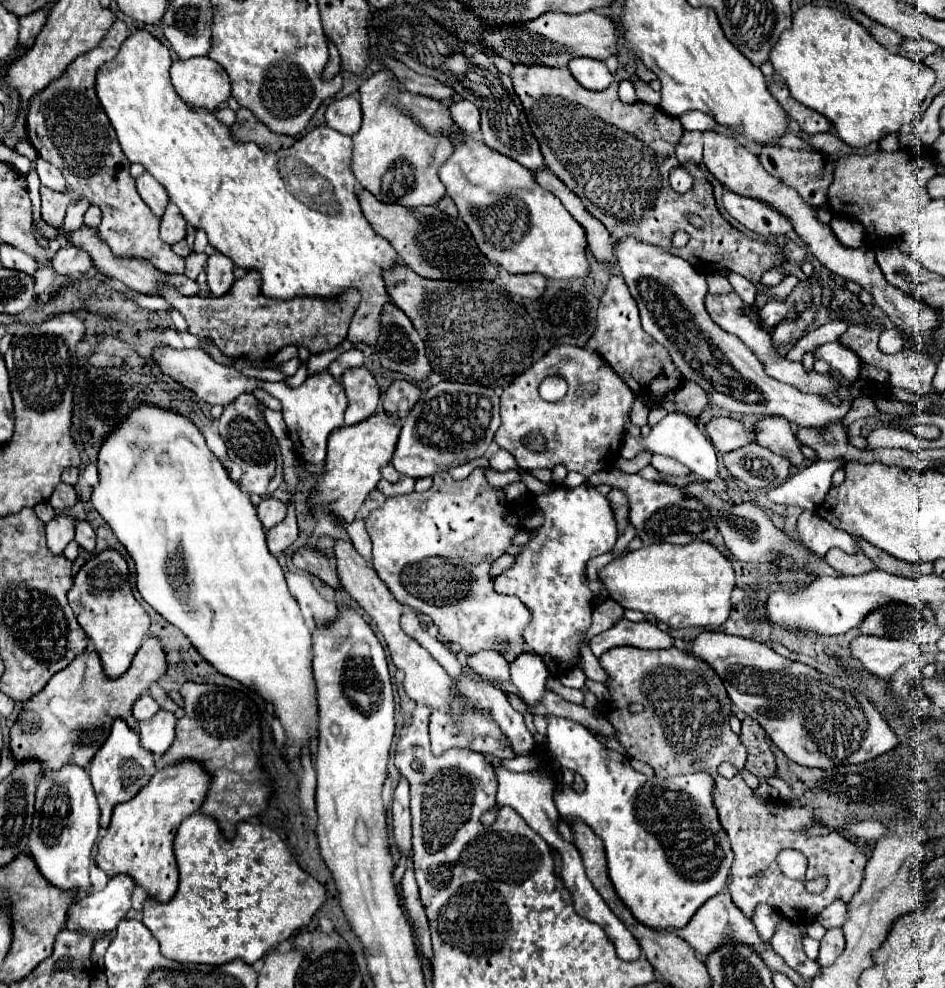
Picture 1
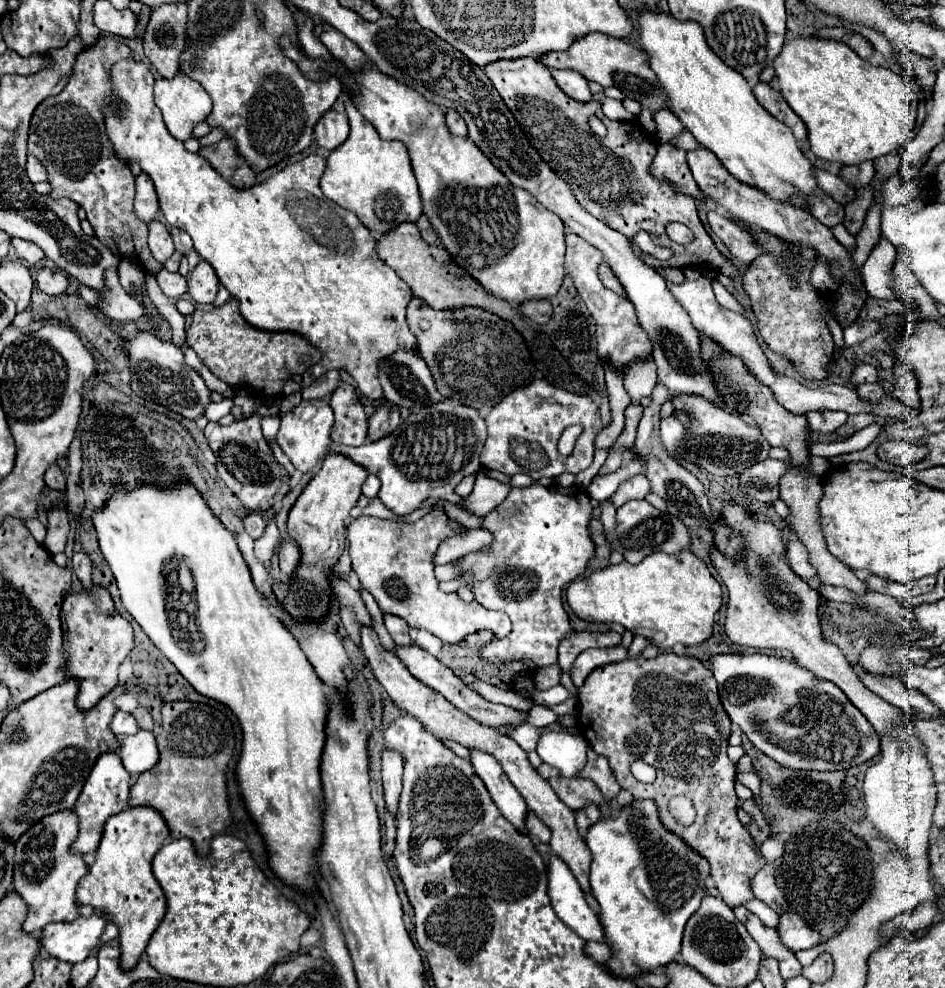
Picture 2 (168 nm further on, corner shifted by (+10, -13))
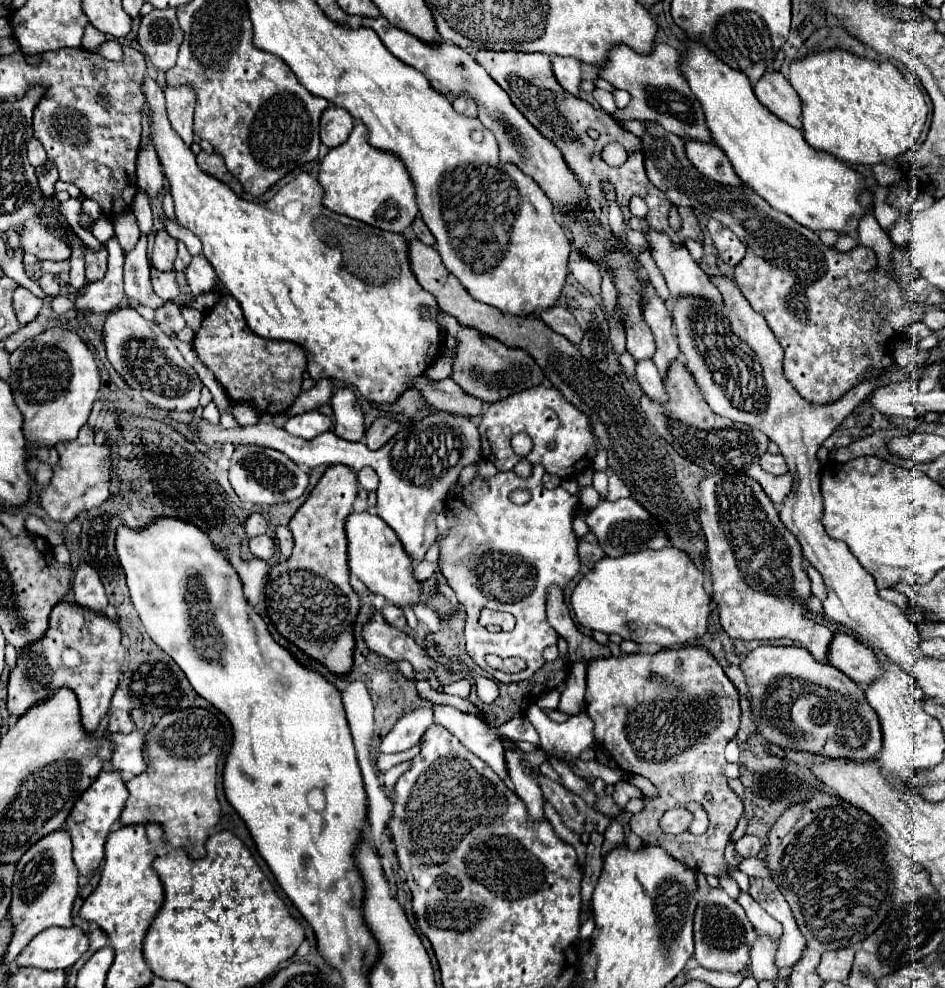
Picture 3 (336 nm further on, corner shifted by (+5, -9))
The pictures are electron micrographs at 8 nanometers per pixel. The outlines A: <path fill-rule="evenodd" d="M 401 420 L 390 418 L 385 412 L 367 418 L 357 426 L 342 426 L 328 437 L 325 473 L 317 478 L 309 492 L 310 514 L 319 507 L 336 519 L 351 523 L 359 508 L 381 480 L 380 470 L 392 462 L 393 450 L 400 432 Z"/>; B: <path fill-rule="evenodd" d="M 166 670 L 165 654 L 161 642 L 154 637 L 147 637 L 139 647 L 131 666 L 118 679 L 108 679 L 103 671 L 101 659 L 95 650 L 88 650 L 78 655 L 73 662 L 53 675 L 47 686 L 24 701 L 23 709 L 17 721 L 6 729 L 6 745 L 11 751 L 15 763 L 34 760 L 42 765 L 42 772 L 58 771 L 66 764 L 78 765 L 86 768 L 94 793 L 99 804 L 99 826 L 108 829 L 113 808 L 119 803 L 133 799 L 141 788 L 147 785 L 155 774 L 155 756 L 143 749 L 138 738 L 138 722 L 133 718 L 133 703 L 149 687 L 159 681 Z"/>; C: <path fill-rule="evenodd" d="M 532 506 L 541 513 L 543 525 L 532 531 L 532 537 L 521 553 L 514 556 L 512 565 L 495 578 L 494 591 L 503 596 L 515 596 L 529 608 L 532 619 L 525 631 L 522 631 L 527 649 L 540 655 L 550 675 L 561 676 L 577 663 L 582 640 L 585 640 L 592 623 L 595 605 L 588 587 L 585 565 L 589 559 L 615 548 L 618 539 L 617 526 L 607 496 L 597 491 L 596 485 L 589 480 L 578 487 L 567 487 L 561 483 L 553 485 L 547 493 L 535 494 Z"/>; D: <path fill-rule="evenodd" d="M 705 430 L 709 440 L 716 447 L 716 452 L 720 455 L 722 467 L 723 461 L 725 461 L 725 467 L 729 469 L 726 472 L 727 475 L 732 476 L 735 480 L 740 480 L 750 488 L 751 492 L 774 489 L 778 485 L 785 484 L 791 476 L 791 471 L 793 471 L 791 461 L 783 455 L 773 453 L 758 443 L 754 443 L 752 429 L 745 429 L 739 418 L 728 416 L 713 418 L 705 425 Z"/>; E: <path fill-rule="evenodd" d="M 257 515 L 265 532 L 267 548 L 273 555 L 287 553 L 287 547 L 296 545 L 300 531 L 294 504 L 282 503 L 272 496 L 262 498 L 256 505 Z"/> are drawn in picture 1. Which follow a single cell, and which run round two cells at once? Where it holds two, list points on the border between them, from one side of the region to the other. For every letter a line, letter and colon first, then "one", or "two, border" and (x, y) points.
A: one
B: two, border (136, 731), (117, 718), (111, 724), (108, 735), (87, 764), (87, 768)
C: one
D: two, border (753, 442), (738, 446), (720, 455)
E: two, border (288, 502), (284, 517), (265, 532)

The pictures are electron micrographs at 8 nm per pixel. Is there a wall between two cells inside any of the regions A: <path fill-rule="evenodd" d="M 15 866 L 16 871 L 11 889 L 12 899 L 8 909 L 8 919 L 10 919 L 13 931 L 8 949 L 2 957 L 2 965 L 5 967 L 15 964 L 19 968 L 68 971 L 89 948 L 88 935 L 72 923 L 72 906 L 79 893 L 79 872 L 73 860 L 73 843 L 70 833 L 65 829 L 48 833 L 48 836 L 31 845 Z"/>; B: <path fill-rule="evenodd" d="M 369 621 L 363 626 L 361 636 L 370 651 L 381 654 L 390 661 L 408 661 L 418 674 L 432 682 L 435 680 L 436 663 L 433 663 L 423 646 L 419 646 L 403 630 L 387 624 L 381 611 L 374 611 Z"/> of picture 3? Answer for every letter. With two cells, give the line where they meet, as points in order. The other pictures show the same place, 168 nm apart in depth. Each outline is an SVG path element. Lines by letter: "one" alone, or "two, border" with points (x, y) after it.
A: two, border (73, 925), (44, 928), (17, 954), (14, 963)
B: one

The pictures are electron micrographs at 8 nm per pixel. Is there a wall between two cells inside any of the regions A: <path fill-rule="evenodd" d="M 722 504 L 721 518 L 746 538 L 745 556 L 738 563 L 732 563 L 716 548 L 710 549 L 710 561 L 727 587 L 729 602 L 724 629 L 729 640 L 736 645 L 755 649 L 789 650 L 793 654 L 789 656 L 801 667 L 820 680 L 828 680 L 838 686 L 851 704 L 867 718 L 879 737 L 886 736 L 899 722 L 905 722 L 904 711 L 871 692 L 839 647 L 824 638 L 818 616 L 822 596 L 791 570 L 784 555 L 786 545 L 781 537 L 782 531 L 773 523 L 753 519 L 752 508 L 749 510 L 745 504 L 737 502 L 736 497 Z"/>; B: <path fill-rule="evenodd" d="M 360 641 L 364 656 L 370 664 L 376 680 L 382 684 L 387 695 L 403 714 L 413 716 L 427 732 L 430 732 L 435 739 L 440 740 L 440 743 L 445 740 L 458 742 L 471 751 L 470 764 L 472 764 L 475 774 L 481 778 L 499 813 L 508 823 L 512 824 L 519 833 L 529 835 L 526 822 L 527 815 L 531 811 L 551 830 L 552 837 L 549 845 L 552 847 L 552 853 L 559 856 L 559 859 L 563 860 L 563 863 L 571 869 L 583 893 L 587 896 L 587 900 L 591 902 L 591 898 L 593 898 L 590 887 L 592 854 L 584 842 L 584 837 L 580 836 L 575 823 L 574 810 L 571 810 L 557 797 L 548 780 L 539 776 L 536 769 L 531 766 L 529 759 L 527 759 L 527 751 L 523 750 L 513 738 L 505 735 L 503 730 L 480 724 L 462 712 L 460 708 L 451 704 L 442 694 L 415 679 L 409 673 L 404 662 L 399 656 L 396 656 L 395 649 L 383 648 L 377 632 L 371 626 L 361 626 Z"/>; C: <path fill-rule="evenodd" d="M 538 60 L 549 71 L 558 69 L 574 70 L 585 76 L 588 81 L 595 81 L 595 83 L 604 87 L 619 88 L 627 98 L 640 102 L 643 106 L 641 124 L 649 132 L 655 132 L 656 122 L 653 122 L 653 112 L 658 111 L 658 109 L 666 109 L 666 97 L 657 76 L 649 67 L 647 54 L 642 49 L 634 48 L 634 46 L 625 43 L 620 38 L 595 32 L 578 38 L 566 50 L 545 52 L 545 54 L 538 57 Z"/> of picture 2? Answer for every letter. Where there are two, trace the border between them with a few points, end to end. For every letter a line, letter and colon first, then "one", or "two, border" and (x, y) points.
A: one
B: two, border (471, 751), (485, 751), (492, 755), (530, 810)
C: one

